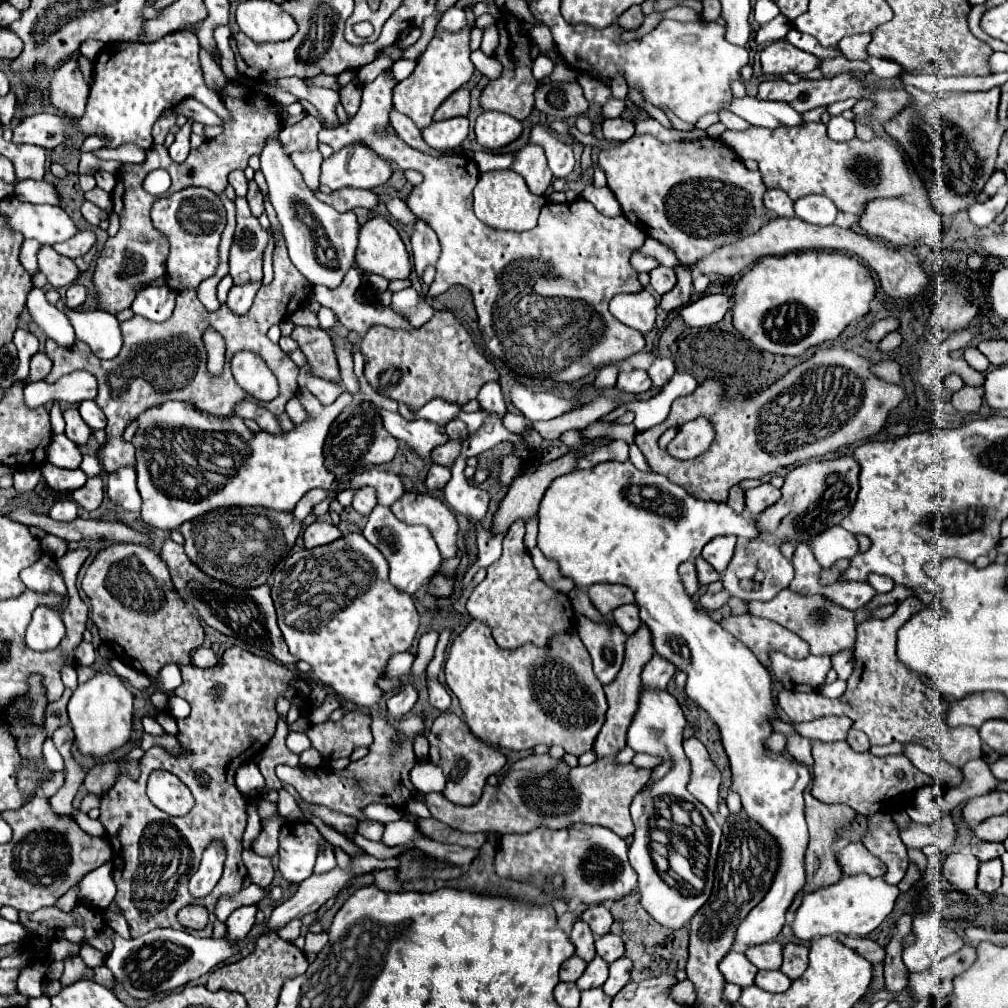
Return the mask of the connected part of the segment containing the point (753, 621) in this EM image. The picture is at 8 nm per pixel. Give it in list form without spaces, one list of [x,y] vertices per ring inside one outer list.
[[[744,613],[726,617],[720,621],[720,625],[736,639],[740,639],[764,667],[768,667],[768,651],[782,651],[794,659],[804,659],[808,655],[804,641],[774,621],[764,621],[762,617]]]

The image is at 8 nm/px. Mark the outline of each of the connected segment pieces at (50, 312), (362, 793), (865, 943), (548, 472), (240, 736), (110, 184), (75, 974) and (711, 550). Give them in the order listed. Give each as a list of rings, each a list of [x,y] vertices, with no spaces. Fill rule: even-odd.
[[[32,289],[26,305],[32,319],[44,329],[48,337],[56,339],[60,345],[70,345],[72,339],[76,339],[68,315],[64,311],[58,311],[54,305],[50,305],[42,289]]]
[[[414,715],[414,717],[404,717],[398,723],[392,723],[392,719],[386,717],[376,717],[372,719],[372,737],[374,743],[370,745],[370,753],[360,759],[350,763],[342,771],[334,771],[328,767],[316,767],[316,769],[304,769],[304,767],[288,767],[288,765],[278,765],[276,775],[282,783],[292,785],[298,795],[312,805],[324,805],[332,811],[350,815],[358,821],[366,821],[362,809],[368,803],[382,801],[388,807],[394,807],[404,813],[404,819],[416,823],[418,817],[406,813],[406,805],[410,799],[418,799],[424,803],[422,791],[418,791],[412,781],[410,781],[410,771],[418,763],[416,753],[414,753],[414,737],[422,735],[426,725],[424,725],[424,715]]]
[[[838,935],[838,941],[842,941],[846,947],[854,949],[862,957],[870,961],[873,965],[881,963],[886,957],[884,947],[880,947],[876,941],[866,939],[866,937],[848,937],[848,935]]]
[[[588,445],[582,453],[574,453],[574,455],[566,455],[560,457],[552,463],[540,465],[536,473],[532,475],[520,475],[516,477],[516,481],[510,485],[508,495],[502,499],[496,517],[494,517],[494,531],[504,531],[512,525],[512,521],[516,519],[530,519],[538,513],[538,505],[544,497],[544,491],[548,489],[548,485],[560,477],[566,475],[570,471],[574,471],[574,463],[578,457],[582,457],[584,453],[594,451],[592,445]]]
[[[230,647],[224,651],[222,655],[222,663],[212,667],[212,669],[200,669],[200,667],[180,667],[182,669],[182,685],[174,691],[178,697],[186,699],[192,707],[190,717],[186,719],[178,719],[178,727],[180,727],[180,735],[178,741],[192,751],[192,755],[184,755],[184,757],[172,757],[170,753],[166,753],[162,747],[152,747],[146,751],[146,755],[140,759],[140,767],[142,767],[142,775],[138,781],[132,781],[128,777],[118,777],[116,783],[106,791],[106,795],[100,795],[100,821],[106,827],[106,835],[110,839],[110,843],[114,845],[114,881],[118,887],[116,899],[114,903],[122,909],[122,913],[126,915],[128,927],[130,927],[130,935],[132,937],[140,937],[152,929],[158,927],[170,927],[170,929],[182,929],[186,931],[186,927],[182,927],[176,919],[178,911],[190,903],[194,903],[188,897],[188,881],[192,877],[192,873],[196,871],[200,857],[202,857],[202,849],[204,845],[208,845],[208,841],[214,841],[216,837],[220,837],[220,841],[224,841],[224,845],[228,845],[228,857],[226,857],[226,867],[224,867],[224,875],[222,875],[222,883],[216,885],[214,889],[214,903],[208,905],[208,915],[212,917],[208,921],[208,925],[202,931],[188,931],[196,937],[210,937],[212,935],[212,923],[214,923],[214,905],[218,901],[220,895],[234,895],[242,889],[242,883],[246,879],[246,869],[242,863],[242,833],[246,829],[246,799],[240,795],[240,791],[234,785],[234,775],[236,769],[244,763],[244,761],[252,761],[254,753],[260,749],[260,745],[266,745],[274,731],[276,731],[276,721],[278,721],[278,713],[276,713],[276,699],[278,695],[288,697],[292,703],[298,703],[302,709],[302,699],[300,699],[300,689],[298,689],[298,681],[300,677],[296,675],[296,671],[292,671],[286,665],[280,665],[276,661],[270,661],[266,657],[258,657],[246,649],[240,647]],[[156,769],[164,769],[174,773],[194,795],[196,805],[192,807],[192,811],[184,817],[170,817],[164,811],[156,809],[146,795],[146,781],[148,775]],[[172,845],[188,845],[190,849],[172,849]]]
[[[96,171],[94,174],[95,180],[96,180],[96,185],[111,193],[115,187],[116,184],[116,175],[106,172],[106,171]]]
[[[78,955],[66,957],[64,963],[66,963],[66,969],[64,969],[64,975],[62,975],[62,979],[60,979],[62,985],[70,985],[70,983],[74,983],[74,981],[84,979],[84,975],[88,975],[88,967],[84,965],[84,961],[82,961]]]
[[[716,537],[716,541],[710,541],[704,551],[702,557],[718,571],[722,573],[728,565],[728,561],[732,559],[734,553],[734,545],[736,545],[736,537]]]

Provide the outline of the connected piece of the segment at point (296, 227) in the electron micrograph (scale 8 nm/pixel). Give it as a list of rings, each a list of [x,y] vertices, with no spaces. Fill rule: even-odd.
[[[278,139],[268,141],[262,155],[262,173],[266,175],[270,201],[278,213],[278,221],[282,225],[282,233],[288,245],[290,259],[294,267],[312,283],[338,287],[344,279],[346,271],[354,265],[354,251],[358,247],[358,221],[356,213],[338,213],[334,207],[320,203],[314,193],[306,187],[300,171],[292,165],[292,159],[284,153],[282,143]],[[308,213],[312,219],[308,219]]]

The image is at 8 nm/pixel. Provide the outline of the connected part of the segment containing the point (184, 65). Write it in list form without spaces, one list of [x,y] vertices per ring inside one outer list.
[[[176,31],[164,35],[156,43],[106,45],[100,57],[96,57],[94,83],[90,87],[84,117],[80,121],[72,121],[48,113],[32,115],[14,129],[14,143],[30,143],[52,151],[56,145],[64,143],[66,127],[76,127],[86,137],[92,133],[104,135],[108,141],[106,147],[118,147],[126,143],[126,137],[130,137],[128,141],[148,151],[152,147],[152,125],[156,123],[158,115],[188,97],[204,103],[214,113],[218,113],[218,117],[228,119],[228,111],[224,109],[220,95],[216,95],[216,91],[208,89],[208,85],[204,83],[198,51],[198,39],[190,31]]]

